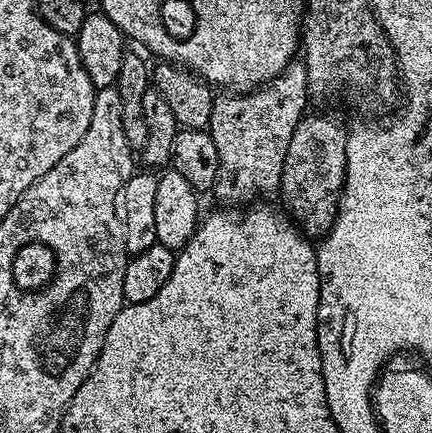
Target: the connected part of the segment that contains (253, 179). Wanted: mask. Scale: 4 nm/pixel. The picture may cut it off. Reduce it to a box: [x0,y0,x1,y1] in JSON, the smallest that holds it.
[207,59,310,203]

